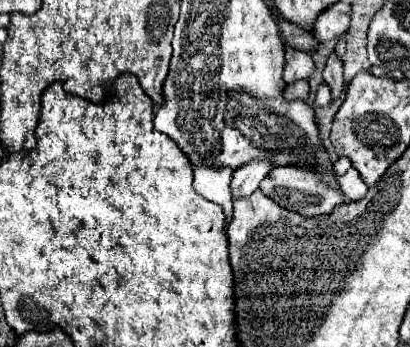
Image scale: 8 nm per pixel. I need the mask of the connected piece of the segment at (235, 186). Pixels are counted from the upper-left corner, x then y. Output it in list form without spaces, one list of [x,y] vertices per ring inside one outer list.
[[[255,160],[255,162],[249,162],[249,164],[241,166],[239,170],[235,170],[233,180],[231,180],[233,200],[251,196],[257,190],[259,182],[271,172],[271,168],[273,166],[271,166],[269,160]]]

